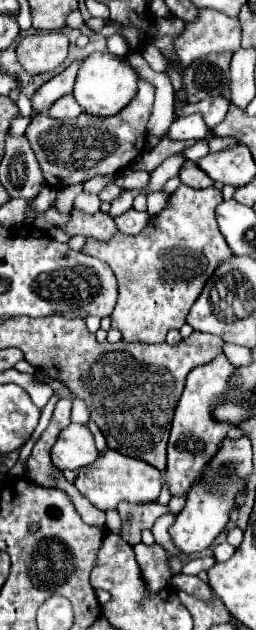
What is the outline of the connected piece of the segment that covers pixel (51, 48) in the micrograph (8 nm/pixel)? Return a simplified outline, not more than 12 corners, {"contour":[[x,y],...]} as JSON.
{"contour":[[25,36],[17,58],[29,74],[51,72],[67,58],[67,36]]}

